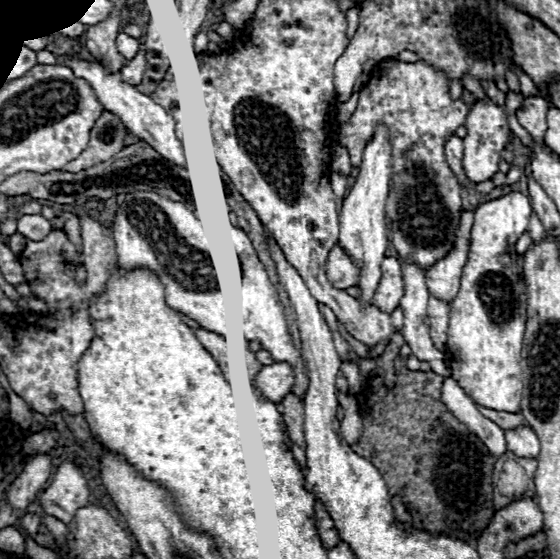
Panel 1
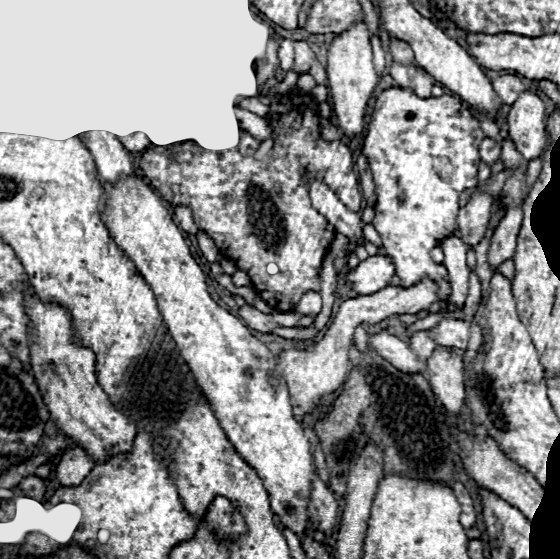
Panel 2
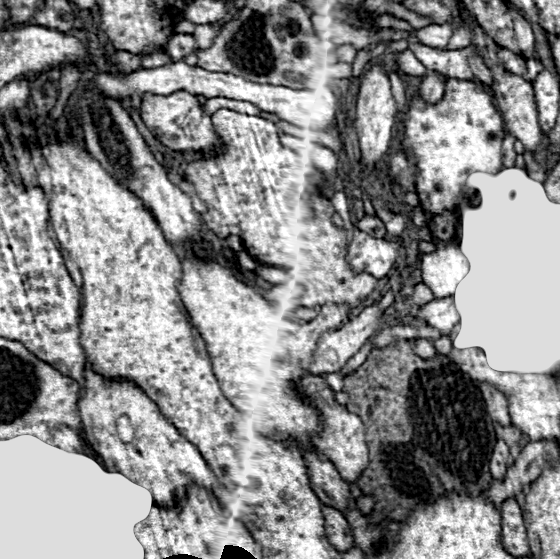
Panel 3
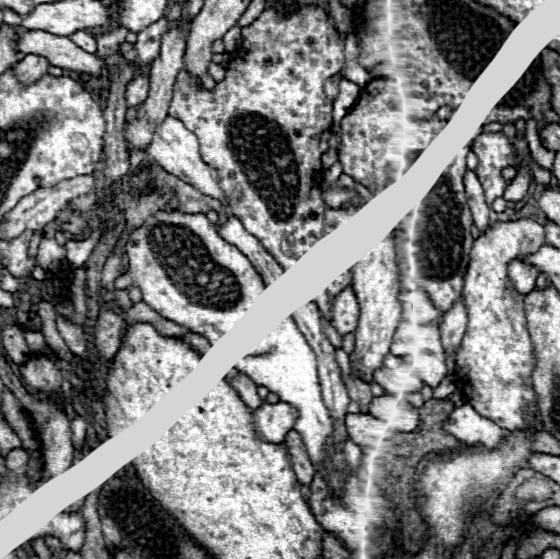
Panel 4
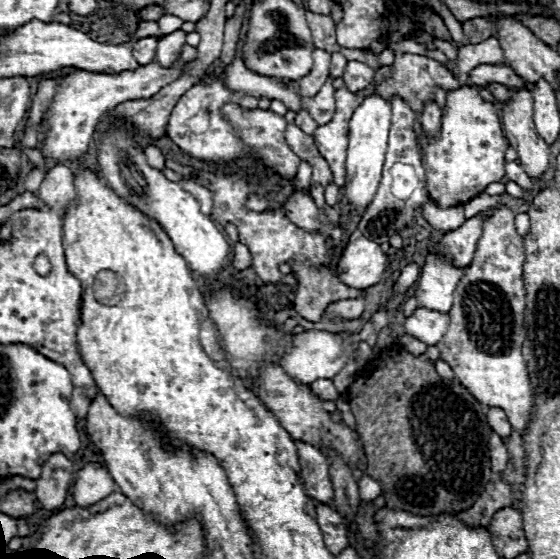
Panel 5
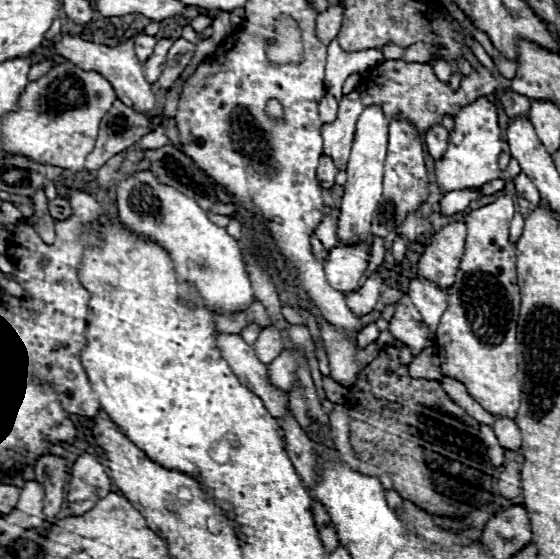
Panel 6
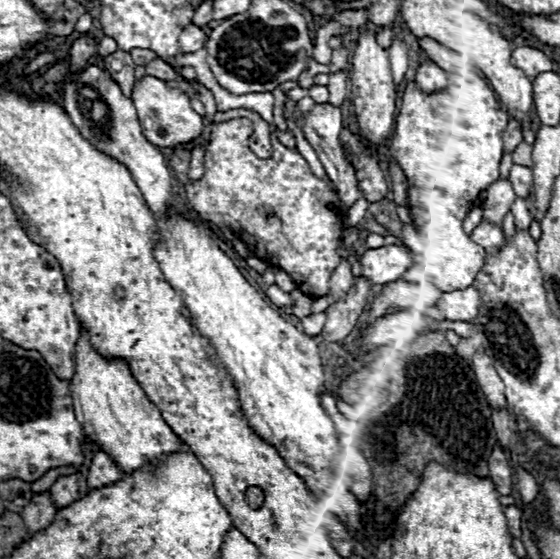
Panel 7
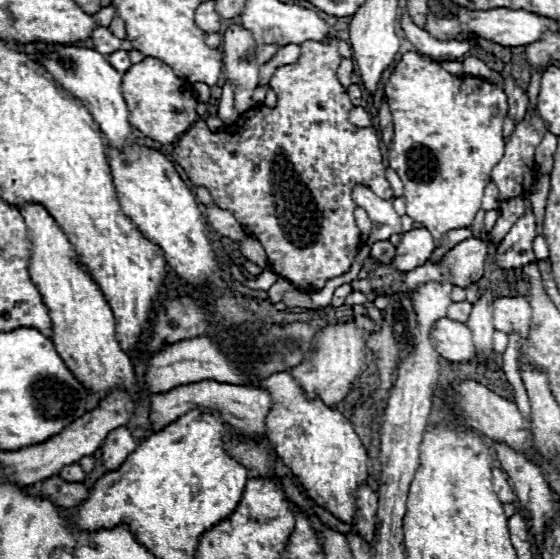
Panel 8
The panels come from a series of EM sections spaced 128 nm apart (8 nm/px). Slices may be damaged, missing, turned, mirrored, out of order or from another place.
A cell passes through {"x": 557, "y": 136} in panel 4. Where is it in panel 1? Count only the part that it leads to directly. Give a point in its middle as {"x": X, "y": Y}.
{"x": 532, "y": 118}

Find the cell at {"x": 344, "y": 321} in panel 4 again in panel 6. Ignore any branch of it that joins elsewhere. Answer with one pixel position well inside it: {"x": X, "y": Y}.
{"x": 345, "y": 265}

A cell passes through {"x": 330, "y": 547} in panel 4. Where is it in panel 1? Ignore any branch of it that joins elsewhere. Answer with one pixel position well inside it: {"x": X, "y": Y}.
{"x": 331, "y": 538}

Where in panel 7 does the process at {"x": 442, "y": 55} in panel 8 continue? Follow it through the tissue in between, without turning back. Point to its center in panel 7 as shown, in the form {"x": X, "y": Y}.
{"x": 431, "y": 77}

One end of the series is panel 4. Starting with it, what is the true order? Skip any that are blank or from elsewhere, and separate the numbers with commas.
4, 1, 6, 5, 3, 7, 2, 8

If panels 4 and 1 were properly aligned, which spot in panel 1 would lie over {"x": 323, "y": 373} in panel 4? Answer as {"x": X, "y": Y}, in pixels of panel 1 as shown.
{"x": 310, "y": 336}

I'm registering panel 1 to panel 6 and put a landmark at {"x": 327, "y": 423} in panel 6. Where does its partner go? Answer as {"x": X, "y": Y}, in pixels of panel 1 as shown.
{"x": 338, "y": 420}

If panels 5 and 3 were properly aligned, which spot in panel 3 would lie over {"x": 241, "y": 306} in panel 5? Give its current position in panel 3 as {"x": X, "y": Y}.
{"x": 240, "y": 310}

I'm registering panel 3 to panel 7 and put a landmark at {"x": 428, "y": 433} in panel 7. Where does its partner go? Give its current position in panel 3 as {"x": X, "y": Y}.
{"x": 428, "y": 434}

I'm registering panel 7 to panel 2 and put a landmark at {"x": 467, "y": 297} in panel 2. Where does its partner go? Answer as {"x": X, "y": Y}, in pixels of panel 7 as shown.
{"x": 498, "y": 269}

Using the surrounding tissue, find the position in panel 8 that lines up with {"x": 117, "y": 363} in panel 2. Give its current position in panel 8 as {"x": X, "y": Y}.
{"x": 150, "y": 352}

